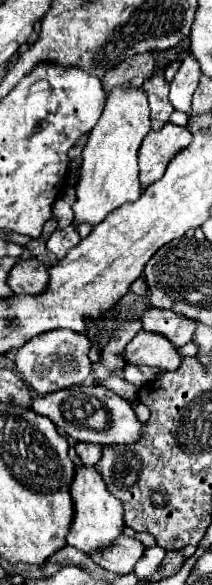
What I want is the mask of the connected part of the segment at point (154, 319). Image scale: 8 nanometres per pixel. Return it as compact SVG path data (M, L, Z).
M160 308L146 310L142 316L142 324L148 332L158 332L162 336L168 336L176 346L184 346L186 342L190 342L196 332L196 322L192 318Z

